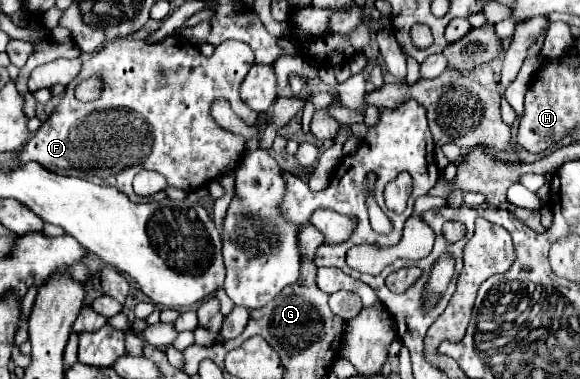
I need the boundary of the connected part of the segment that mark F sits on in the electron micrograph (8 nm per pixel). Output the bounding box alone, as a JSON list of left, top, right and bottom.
[18,35,258,201]

